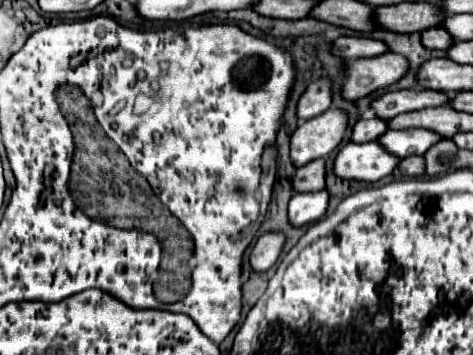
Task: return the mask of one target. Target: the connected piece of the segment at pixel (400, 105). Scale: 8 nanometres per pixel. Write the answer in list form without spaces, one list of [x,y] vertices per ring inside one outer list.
[[[412,88],[412,90],[396,90],[386,92],[384,96],[372,102],[378,118],[392,120],[402,112],[414,112],[418,108],[432,108],[432,106],[446,106],[450,102],[448,94],[426,90],[426,88]]]

